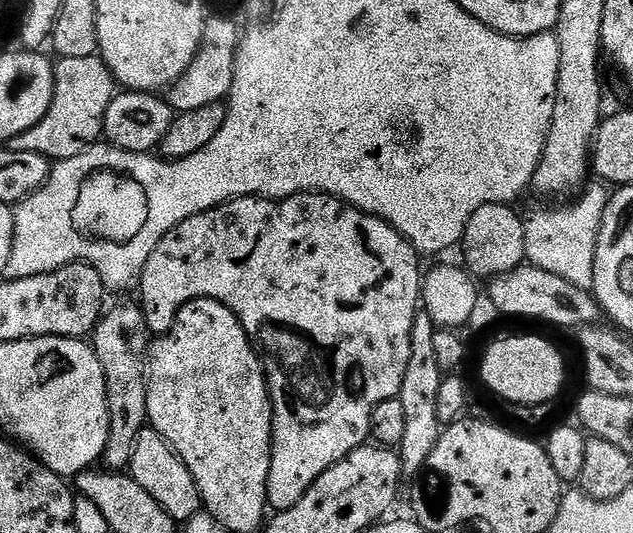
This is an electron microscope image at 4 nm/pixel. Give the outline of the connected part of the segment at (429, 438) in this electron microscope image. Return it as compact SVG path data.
M416 314L411 334L409 363L405 365L405 379L401 381L401 389L397 396L405 409L405 437L401 437L401 445L397 450L399 459L408 472L426 464L441 434L441 424L437 421L437 389L441 389L445 373L437 365L437 355L433 353L433 337L436 330L435 323L427 314Z

